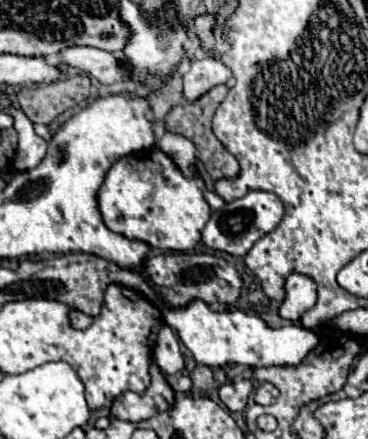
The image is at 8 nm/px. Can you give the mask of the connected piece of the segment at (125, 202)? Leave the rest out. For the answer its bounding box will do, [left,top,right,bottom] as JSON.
[99,146,211,252]

